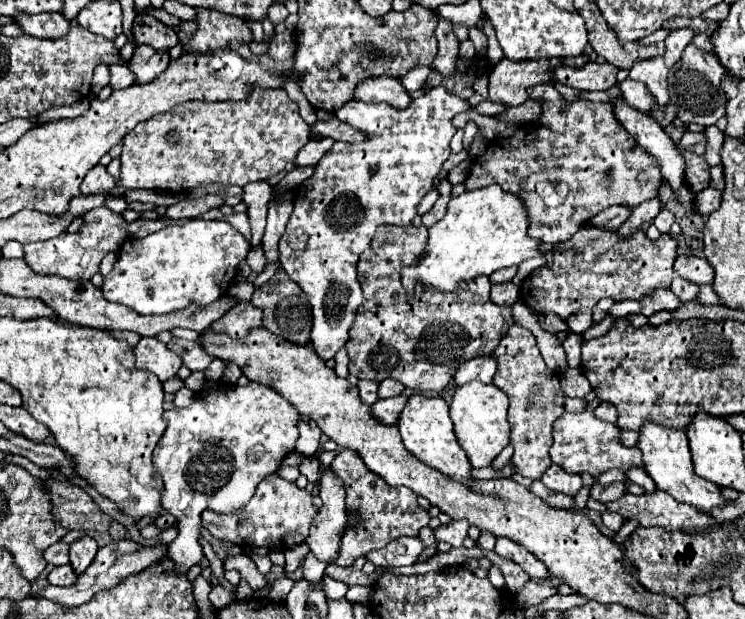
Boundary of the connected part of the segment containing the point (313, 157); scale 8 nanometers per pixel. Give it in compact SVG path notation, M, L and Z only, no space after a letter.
M326 138L326 140L310 140L300 152L298 152L298 158L296 158L296 166L316 166L318 160L324 156L326 150L330 150L334 144L332 138Z

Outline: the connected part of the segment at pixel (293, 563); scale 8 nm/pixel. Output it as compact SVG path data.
M302 542L302 544L298 544L298 546L294 546L294 548L290 548L290 552L286 552L286 566L284 566L284 574L286 576L290 576L298 566L300 566L300 562L304 560L304 556L308 554L308 544L306 542Z

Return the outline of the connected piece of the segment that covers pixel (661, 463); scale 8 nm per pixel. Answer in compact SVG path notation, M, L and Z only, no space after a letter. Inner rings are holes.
M646 420L638 432L638 444L636 448L642 452L642 462L644 462L644 470L648 472L648 476L656 482L658 490L668 492L674 500L692 504L698 510L712 510L716 506L726 504L726 500L720 494L720 488L710 484L708 480L702 480L692 466L692 458L690 458L690 448L688 448L688 436L686 430L674 430L674 428L666 428L662 424L656 424L652 420Z

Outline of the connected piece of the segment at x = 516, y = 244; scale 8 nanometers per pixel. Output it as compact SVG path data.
M486 186L480 190L464 192L450 200L446 216L428 228L428 248L418 266L402 270L402 282L408 294L414 294L414 284L432 284L438 290L454 292L460 282L474 276L490 276L506 266L542 256L540 240L528 236L528 212L520 196L504 192L500 186Z

